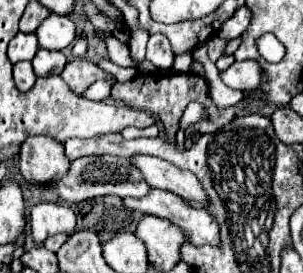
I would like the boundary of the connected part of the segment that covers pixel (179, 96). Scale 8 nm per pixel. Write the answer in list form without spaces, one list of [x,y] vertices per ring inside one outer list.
[[[137,73],[137,75],[135,75],[131,81],[127,81],[127,83],[115,83],[113,89],[111,89],[111,99],[121,99],[123,103],[127,103],[127,105],[133,107],[133,109],[143,109],[143,111],[149,111],[149,113],[153,113],[155,117],[159,117],[161,123],[163,123],[163,131],[165,131],[167,139],[171,139],[171,141],[175,139],[175,133],[177,133],[177,129],[179,129],[179,119],[181,119],[185,107],[187,107],[191,101],[197,101],[197,103],[201,103],[201,105],[207,105],[209,111],[211,111],[209,121],[201,121],[201,123],[205,123],[205,127],[201,129],[201,131],[205,131],[205,133],[213,133],[213,131],[221,129],[225,123],[233,121],[235,115],[237,115],[237,111],[241,109],[241,103],[239,103],[239,105],[235,105],[235,107],[231,107],[231,109],[219,113],[219,111],[215,109],[213,101],[211,101],[211,97],[209,97],[209,87],[207,87],[205,79],[199,77],[199,75],[193,75],[193,73],[175,73],[175,75]]]

